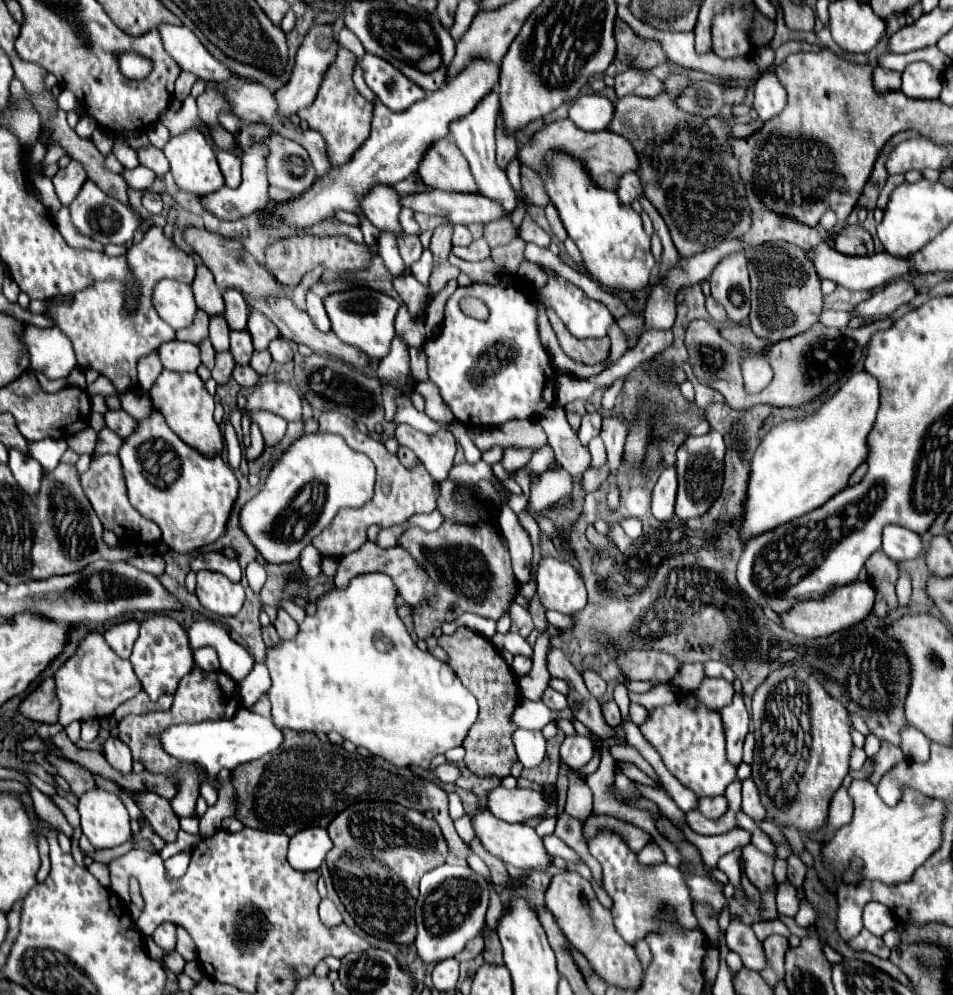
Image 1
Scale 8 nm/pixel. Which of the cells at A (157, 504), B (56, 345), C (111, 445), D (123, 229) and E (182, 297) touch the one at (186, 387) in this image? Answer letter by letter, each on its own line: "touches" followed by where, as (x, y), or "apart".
A: touches (181, 438)
B: apart
C: apart
D: apart
E: apart

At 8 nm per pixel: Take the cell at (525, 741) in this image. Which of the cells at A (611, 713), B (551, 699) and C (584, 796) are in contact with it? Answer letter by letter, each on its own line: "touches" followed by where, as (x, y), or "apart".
A: apart
B: apart
C: apart

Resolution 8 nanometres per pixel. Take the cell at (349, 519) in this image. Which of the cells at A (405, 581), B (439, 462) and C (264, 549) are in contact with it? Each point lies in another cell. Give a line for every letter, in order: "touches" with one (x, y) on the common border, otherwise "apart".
A: touches (352, 552)
B: touches (428, 472)
C: touches (374, 480)

